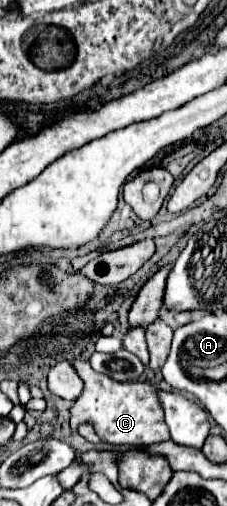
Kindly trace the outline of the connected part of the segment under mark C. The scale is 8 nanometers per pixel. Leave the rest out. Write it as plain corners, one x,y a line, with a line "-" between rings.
74,359
74,369
84,381
84,391
80,399
70,407
72,431
78,431
80,425
90,423
96,435
112,445
150,445
156,441
170,439
154,385
140,381
118,383
108,375
94,371
90,363
82,359

